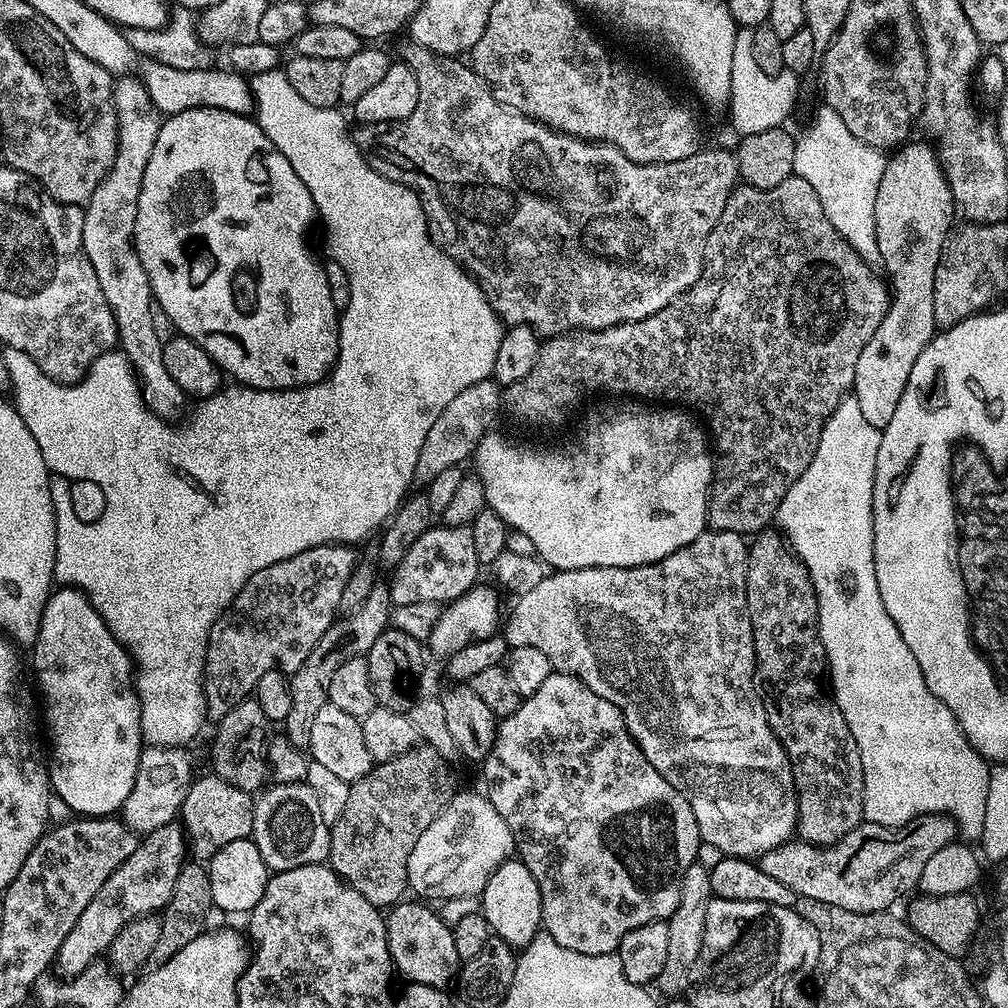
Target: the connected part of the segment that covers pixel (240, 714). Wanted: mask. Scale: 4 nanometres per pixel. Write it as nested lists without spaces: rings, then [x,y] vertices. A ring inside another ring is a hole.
[[[245,698],[239,700],[234,710],[219,720],[215,728],[211,771],[218,778],[230,782],[230,786],[238,786],[238,790],[249,794],[259,793],[265,787],[268,776],[268,741],[274,732],[273,721],[262,714],[262,706],[258,706],[255,698]]]

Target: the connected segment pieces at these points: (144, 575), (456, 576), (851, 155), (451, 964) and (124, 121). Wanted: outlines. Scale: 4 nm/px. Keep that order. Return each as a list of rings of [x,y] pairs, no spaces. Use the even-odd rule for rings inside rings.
[[[280,70],[251,77],[250,83],[256,123],[260,125],[266,138],[274,142],[286,162],[294,166],[294,174],[298,174],[298,178],[306,182],[306,190],[310,190],[310,198],[314,198],[318,209],[319,223],[324,223],[324,240],[328,243],[328,252],[332,255],[333,262],[344,271],[345,278],[352,283],[353,290],[360,292],[360,296],[353,298],[352,308],[345,312],[343,309],[340,316],[340,355],[330,375],[316,384],[307,384],[304,388],[262,390],[243,386],[225,387],[215,396],[207,397],[201,403],[204,405],[189,418],[188,424],[181,428],[171,428],[167,419],[156,416],[145,406],[136,374],[124,353],[119,350],[99,356],[88,367],[88,373],[75,384],[57,384],[45,372],[40,371],[40,367],[22,350],[5,347],[2,352],[6,370],[10,374],[10,393],[12,392],[14,407],[20,413],[22,422],[26,422],[30,434],[34,434],[34,442],[38,442],[38,450],[42,450],[42,458],[49,473],[56,475],[57,472],[58,475],[65,476],[65,481],[68,482],[98,482],[98,486],[102,486],[102,494],[106,494],[102,518],[80,528],[84,536],[72,536],[72,540],[76,540],[76,556],[60,556],[60,564],[54,562],[55,579],[61,585],[79,588],[92,603],[94,610],[98,610],[108,629],[115,634],[116,641],[128,651],[134,665],[136,696],[140,700],[142,734],[149,745],[158,748],[191,745],[190,742],[199,734],[200,727],[206,724],[208,702],[204,699],[204,659],[208,631],[228,609],[242,586],[246,586],[246,582],[254,578],[258,570],[269,568],[274,562],[282,562],[294,554],[302,554],[302,550],[310,550],[319,544],[352,546],[357,543],[355,540],[370,535],[372,531],[375,533],[409,495],[408,487],[413,487],[414,484],[414,466],[418,462],[422,442],[426,442],[426,434],[430,434],[430,426],[434,426],[434,418],[438,418],[438,414],[442,414],[446,405],[457,394],[462,394],[466,386],[492,376],[494,358],[498,358],[498,346],[506,331],[505,325],[492,308],[489,293],[477,286],[476,277],[453,256],[449,256],[430,235],[426,208],[420,203],[420,197],[406,185],[374,170],[366,157],[357,150],[356,141],[350,135],[350,128],[348,132],[348,124],[339,107],[323,108],[306,102],[306,98],[298,95],[298,90],[290,86],[287,75]]]
[[[449,524],[434,526],[406,550],[402,562],[392,569],[389,585],[393,605],[409,605],[410,602],[430,601],[444,604],[456,600],[470,589],[477,587],[476,575],[482,571],[478,554],[474,554],[474,534],[471,527],[455,528]]]
[[[821,103],[819,107],[812,116],[812,125],[796,136],[794,173],[814,186],[814,194],[818,194],[822,210],[826,210],[826,218],[830,218],[834,230],[850,242],[861,258],[875,261],[878,253],[874,202],[881,174],[878,164],[876,168],[877,153],[850,134],[842,118],[829,104]]]
[[[401,902],[387,913],[386,938],[393,969],[399,975],[401,972],[408,984],[447,989],[457,979],[462,967],[458,949],[454,947],[454,934],[435,907],[424,902],[416,903],[420,904]]]
[[[134,76],[119,77],[115,81],[113,104],[117,123],[115,160],[85,207],[83,248],[88,260],[95,260],[94,272],[98,280],[103,281],[102,288],[107,288],[106,296],[112,296],[112,292],[128,292],[128,328],[124,328],[124,332],[128,332],[128,336],[144,336],[144,332],[154,332],[149,312],[154,300],[132,236],[137,220],[138,194],[146,163],[157,142],[162,116],[150,101],[143,81]]]

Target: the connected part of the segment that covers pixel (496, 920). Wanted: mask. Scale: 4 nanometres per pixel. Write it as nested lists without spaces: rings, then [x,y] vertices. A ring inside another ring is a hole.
[[[509,858],[502,866],[498,866],[498,870],[494,870],[494,874],[486,882],[482,893],[482,914],[491,935],[495,939],[503,940],[513,950],[524,949],[541,931],[541,906],[538,882],[534,882],[528,867],[518,858]]]

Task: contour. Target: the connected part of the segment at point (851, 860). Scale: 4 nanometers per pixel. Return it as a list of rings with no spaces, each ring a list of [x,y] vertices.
[[[942,812],[914,818],[897,828],[862,822],[850,834],[827,846],[785,842],[759,857],[758,863],[770,878],[794,890],[796,897],[814,898],[830,906],[855,912],[883,912],[899,896],[915,889],[926,862],[958,836],[958,825]]]

